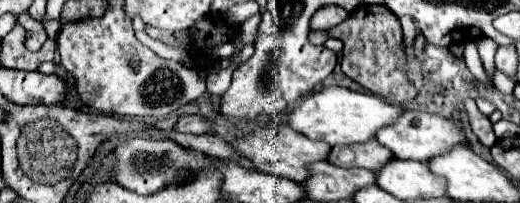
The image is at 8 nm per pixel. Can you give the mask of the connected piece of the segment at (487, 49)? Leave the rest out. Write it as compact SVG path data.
M481 37L477 41L479 45L479 55L481 55L481 61L483 61L483 67L485 67L485 73L489 79L493 79L493 71L495 71L494 57L498 49L498 45L487 37Z

